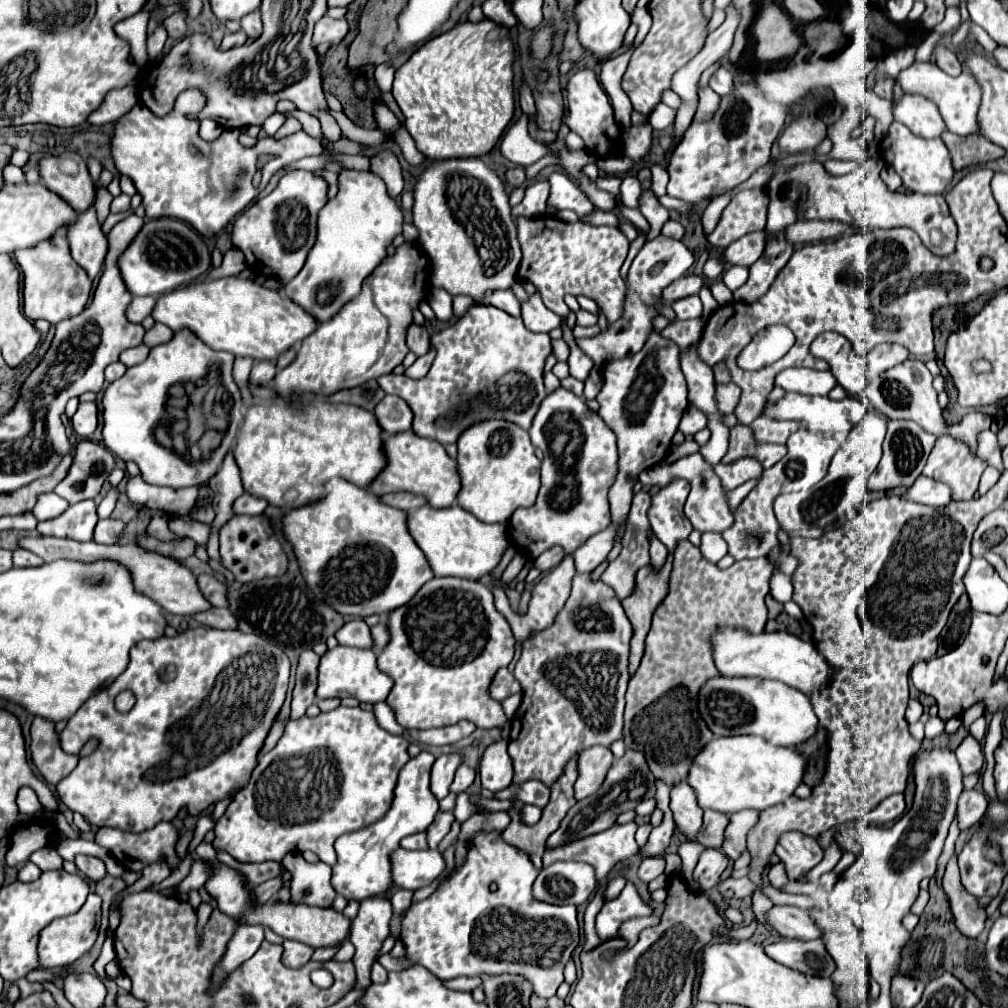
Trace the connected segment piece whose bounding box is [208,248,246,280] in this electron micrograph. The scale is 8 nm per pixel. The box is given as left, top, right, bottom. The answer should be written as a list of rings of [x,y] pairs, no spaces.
[[[232,248],[232,250],[228,250],[228,252],[224,254],[224,262],[222,262],[222,266],[220,266],[220,268],[214,268],[214,270],[210,272],[208,280],[210,280],[210,278],[234,276],[234,274],[238,274],[238,272],[244,270],[244,268],[246,268],[244,254],[240,254],[240,250],[236,250],[236,248]]]

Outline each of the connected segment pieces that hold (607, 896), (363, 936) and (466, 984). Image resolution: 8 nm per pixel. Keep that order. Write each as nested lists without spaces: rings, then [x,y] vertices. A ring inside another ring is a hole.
[[[618,874],[614,880],[610,880],[608,886],[606,886],[606,890],[604,890],[604,902],[614,900],[620,894],[620,890],[624,888],[624,884],[626,884],[626,880],[624,880],[622,874]]]
[[[376,896],[360,902],[358,914],[352,920],[352,930],[350,930],[350,942],[356,946],[356,954],[352,958],[356,968],[354,990],[364,990],[366,986],[370,986],[370,968],[374,964],[374,958],[382,942],[390,934],[388,930],[390,914],[392,906],[388,898]]]
[[[454,978],[454,980],[448,980],[444,982],[448,988],[458,988],[458,990],[468,990],[472,992],[474,988],[480,988],[482,986],[482,978]]]

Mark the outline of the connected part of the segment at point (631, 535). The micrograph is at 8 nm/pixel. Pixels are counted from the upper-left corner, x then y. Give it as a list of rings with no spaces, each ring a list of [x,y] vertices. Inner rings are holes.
[[[642,490],[634,496],[632,510],[626,522],[626,532],[622,538],[622,552],[620,556],[608,564],[608,568],[602,574],[602,582],[606,582],[610,588],[614,588],[616,596],[622,600],[632,594],[634,590],[634,576],[638,568],[650,562],[648,556],[648,506],[652,506],[650,492]]]

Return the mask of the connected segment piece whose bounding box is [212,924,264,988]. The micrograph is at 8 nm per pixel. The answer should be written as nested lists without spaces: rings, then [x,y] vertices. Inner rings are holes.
[[[260,924],[238,926],[236,934],[232,936],[232,942],[228,942],[228,950],[224,952],[220,966],[216,966],[216,974],[212,976],[212,984],[214,984],[212,988],[220,986],[220,982],[224,982],[224,978],[228,978],[232,970],[236,970],[236,966],[240,966],[244,960],[254,956],[262,940],[264,940],[264,928]]]

